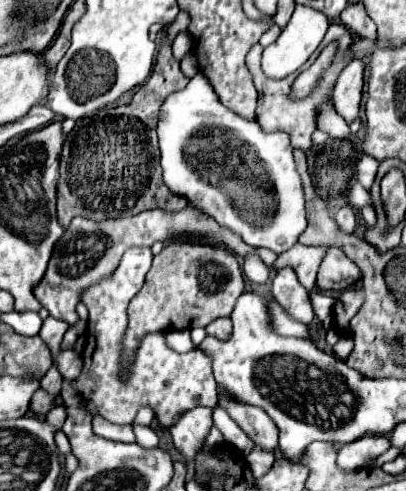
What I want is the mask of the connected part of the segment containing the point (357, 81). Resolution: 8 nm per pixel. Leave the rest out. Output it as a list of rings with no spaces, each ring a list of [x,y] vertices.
[[[354,58],[340,74],[332,96],[336,112],[342,114],[346,122],[352,122],[354,118],[358,118],[362,88],[364,88],[364,60]]]

